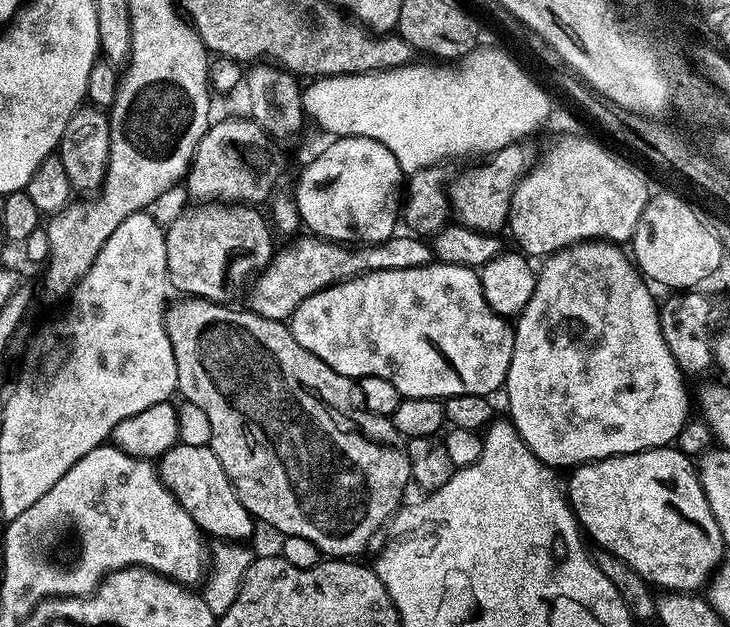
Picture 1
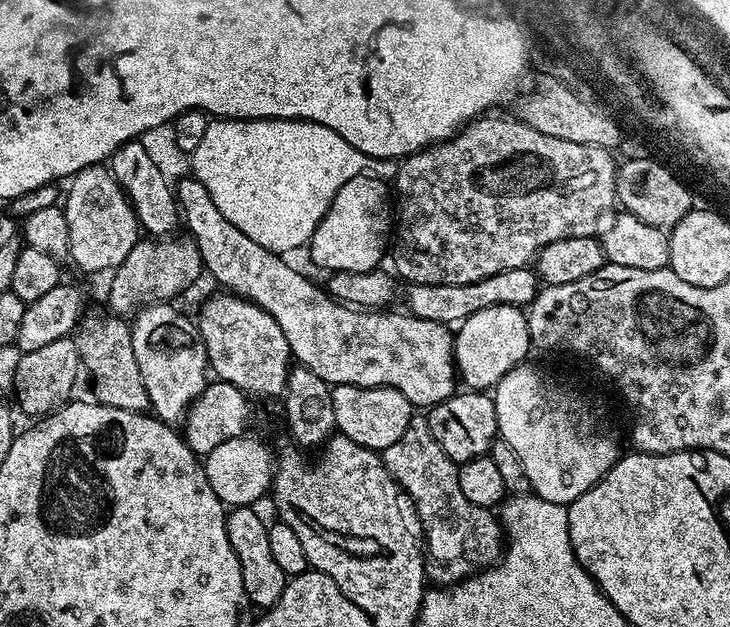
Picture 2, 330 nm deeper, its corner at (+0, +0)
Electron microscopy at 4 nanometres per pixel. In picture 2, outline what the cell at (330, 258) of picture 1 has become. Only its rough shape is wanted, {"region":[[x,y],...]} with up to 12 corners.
{"region":[[531,267],[466,286],[408,284],[411,315],[447,324],[486,306],[531,304]]}

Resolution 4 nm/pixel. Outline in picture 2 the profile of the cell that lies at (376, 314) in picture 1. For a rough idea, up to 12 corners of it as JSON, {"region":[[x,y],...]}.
{"region":[[175,181],[204,272],[329,386],[457,391],[449,325],[340,303]]}

